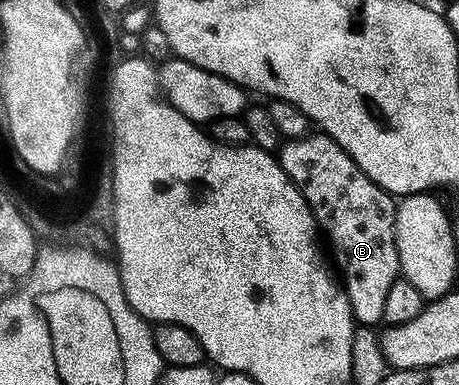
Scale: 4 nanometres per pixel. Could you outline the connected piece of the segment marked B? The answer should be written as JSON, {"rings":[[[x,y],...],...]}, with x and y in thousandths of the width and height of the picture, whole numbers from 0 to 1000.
{"rings":[[[706,348],[621,364],[608,384],[612,436],[660,504],[691,569],[693,595],[725,642],[723,673],[743,694],[739,727],[780,844],[821,847],[834,834],[843,761],[869,725],[874,694],[861,649],[865,519],[834,491],[730,369]]]}

